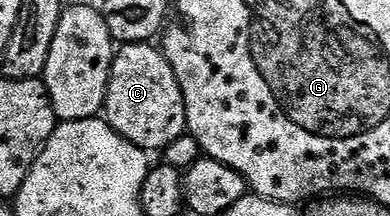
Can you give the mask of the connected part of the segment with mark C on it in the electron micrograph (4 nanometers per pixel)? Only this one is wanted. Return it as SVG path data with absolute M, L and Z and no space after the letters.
M152 42L125 44L117 51L110 70L110 82L103 110L108 125L115 132L122 134L122 138L126 138L134 146L144 149L149 154L159 153L166 146L170 146L174 138L185 135L188 126L186 102L182 98L178 78L163 51L157 45L155 48L154 45L155 43Z

